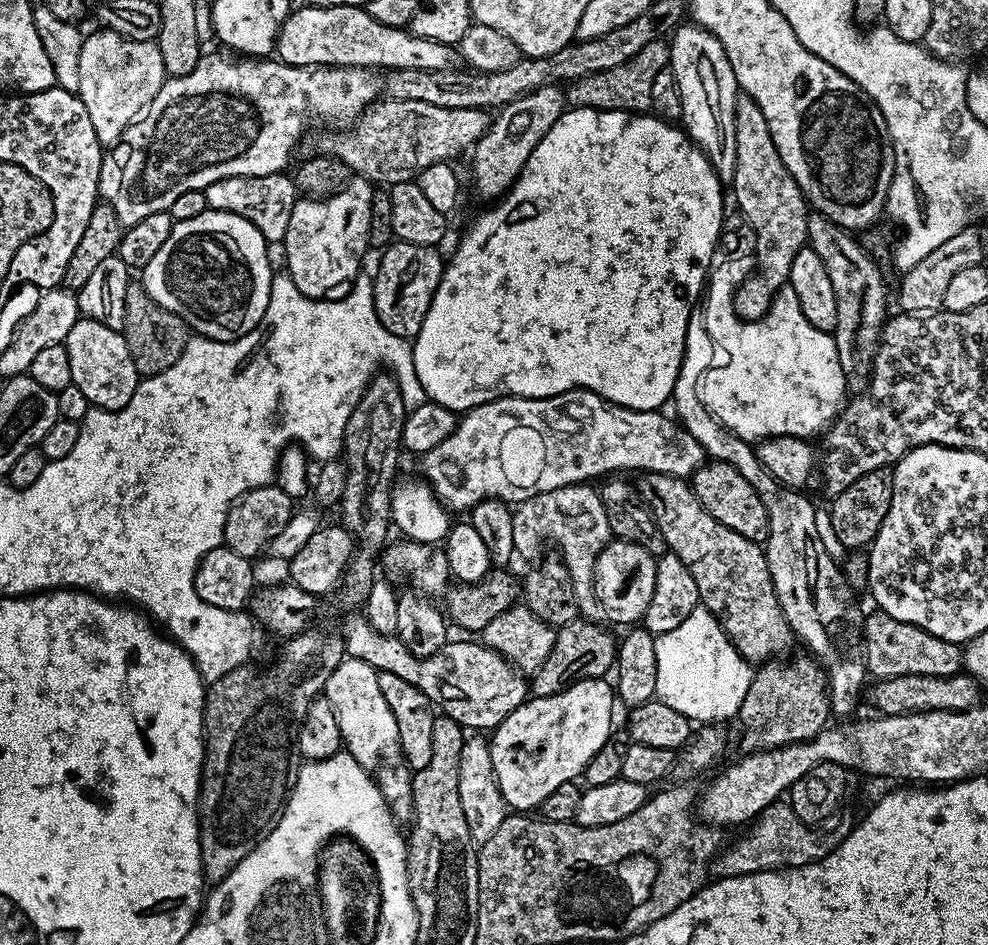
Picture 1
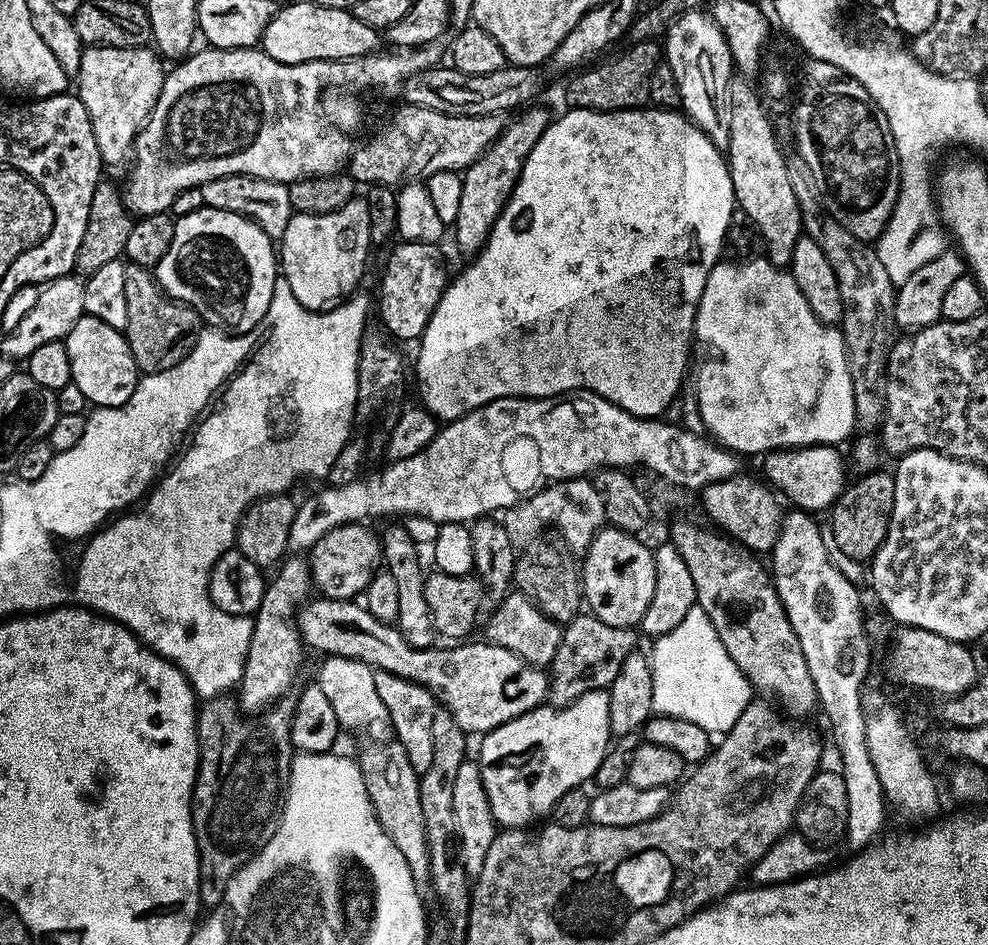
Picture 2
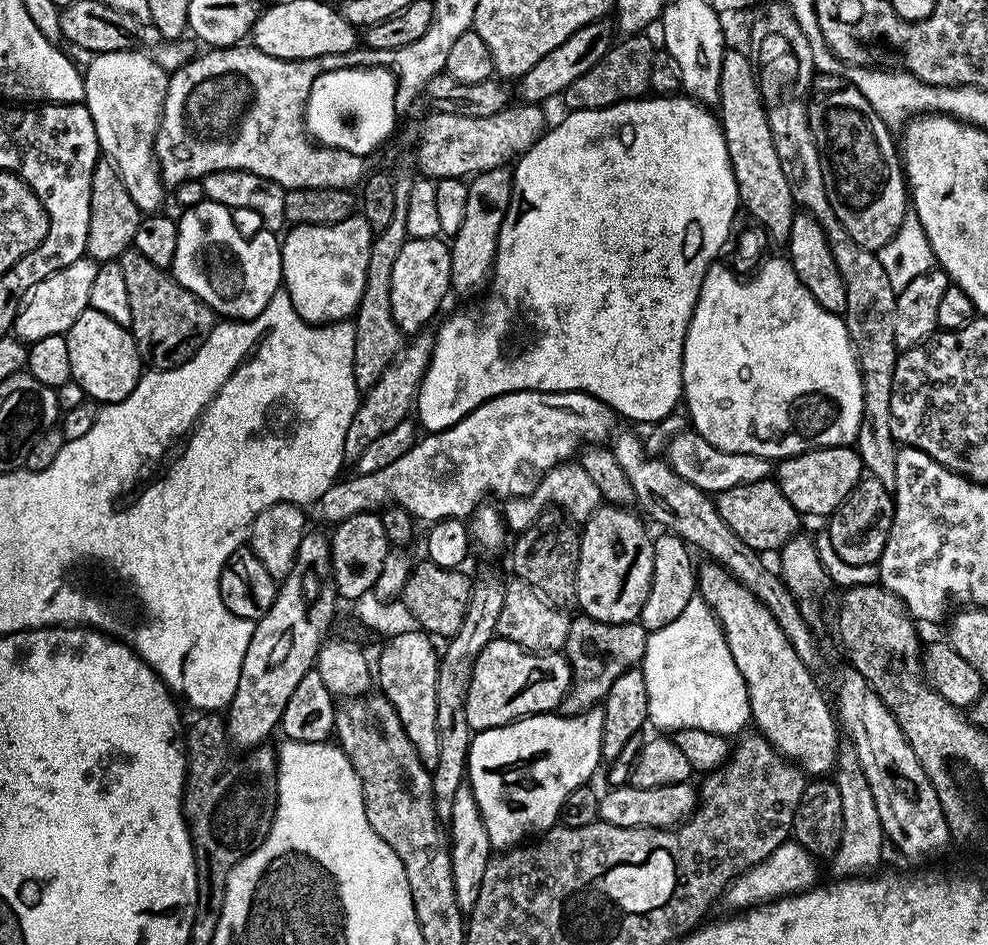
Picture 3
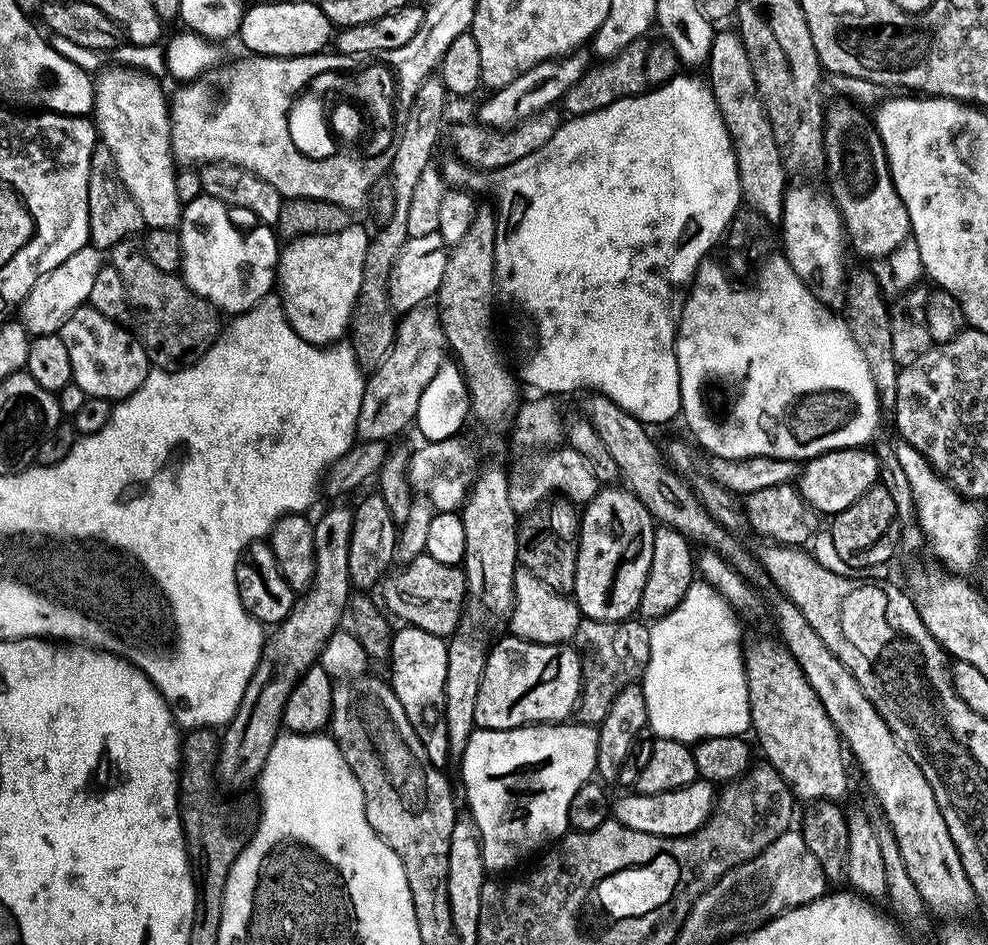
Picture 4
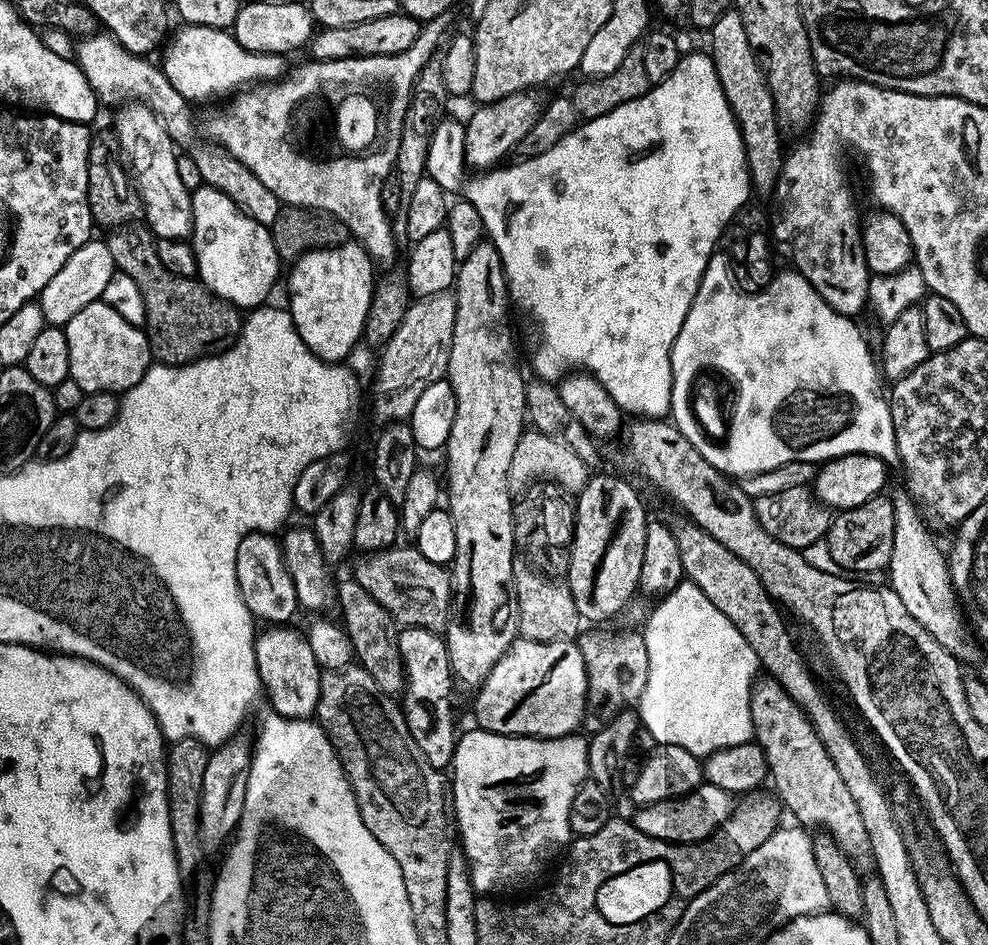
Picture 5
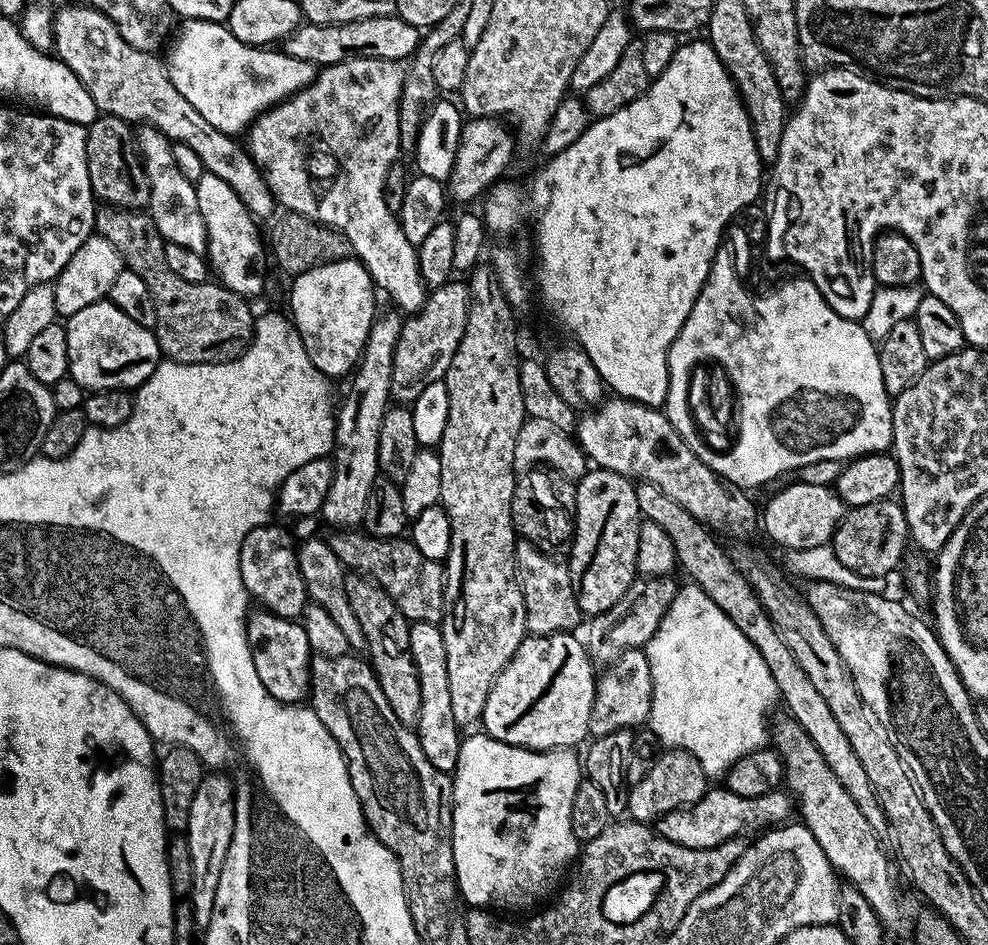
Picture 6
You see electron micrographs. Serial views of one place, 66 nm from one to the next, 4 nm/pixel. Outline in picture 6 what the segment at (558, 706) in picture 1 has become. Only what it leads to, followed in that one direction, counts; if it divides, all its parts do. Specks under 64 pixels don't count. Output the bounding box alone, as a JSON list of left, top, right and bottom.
[452,734,582,909]

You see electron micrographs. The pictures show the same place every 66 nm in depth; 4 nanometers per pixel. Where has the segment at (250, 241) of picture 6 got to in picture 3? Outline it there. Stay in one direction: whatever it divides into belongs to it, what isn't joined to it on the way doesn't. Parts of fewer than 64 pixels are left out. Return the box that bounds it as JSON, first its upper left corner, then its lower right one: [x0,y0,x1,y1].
[170,199,282,322]

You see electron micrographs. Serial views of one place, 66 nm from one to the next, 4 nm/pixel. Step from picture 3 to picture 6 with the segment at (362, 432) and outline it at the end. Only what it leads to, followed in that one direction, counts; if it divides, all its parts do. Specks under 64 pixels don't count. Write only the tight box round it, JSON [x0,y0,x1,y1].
[393,278,472,406]

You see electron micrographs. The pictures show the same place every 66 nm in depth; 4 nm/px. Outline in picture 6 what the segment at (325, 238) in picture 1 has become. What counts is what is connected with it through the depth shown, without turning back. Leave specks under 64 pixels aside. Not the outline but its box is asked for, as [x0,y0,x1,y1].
[290,259,378,378]

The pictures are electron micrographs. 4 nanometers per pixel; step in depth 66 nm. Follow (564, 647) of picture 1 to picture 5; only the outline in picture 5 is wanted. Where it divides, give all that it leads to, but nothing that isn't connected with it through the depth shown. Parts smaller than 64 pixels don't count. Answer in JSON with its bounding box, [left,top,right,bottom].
[578,631,648,733]

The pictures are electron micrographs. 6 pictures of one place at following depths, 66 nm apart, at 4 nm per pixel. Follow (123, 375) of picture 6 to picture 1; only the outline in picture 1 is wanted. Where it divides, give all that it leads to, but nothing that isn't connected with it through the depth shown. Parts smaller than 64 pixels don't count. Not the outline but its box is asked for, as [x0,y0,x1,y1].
[66,318,142,410]

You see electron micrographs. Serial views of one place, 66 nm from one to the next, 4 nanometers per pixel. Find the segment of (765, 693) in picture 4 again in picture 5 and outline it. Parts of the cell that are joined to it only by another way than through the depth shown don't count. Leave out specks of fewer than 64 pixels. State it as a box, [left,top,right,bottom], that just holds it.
[750,679,870,857]

